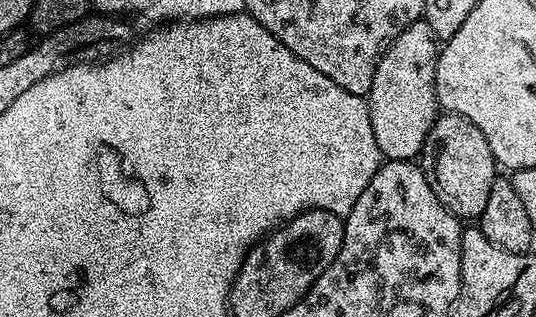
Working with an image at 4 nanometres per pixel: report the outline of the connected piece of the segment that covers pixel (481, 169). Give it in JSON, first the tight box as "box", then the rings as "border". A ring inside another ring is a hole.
{"box":[418,113,498,219],"border":[[[441,113],[436,123],[430,128],[424,146],[418,155],[418,165],[434,196],[458,219],[479,219],[482,208],[486,208],[486,200],[490,197],[490,188],[498,176],[496,158],[490,152],[490,144],[486,144],[486,136],[457,114]]]}

